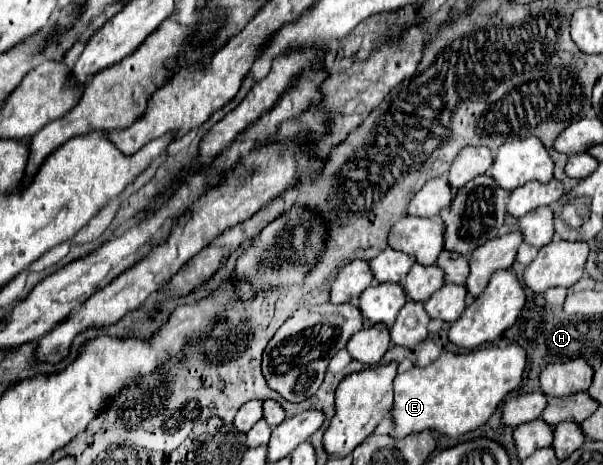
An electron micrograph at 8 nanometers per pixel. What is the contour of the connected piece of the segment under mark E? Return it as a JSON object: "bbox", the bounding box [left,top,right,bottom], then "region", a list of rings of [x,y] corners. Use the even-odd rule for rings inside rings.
{"bbox":[390,344,526,438],"region":[[[518,344],[504,348],[478,348],[468,354],[442,352],[442,356],[426,368],[410,368],[394,378],[394,430],[390,436],[406,438],[422,430],[438,430],[450,438],[480,428],[498,408],[508,392],[520,382],[526,368],[526,352]]]}

